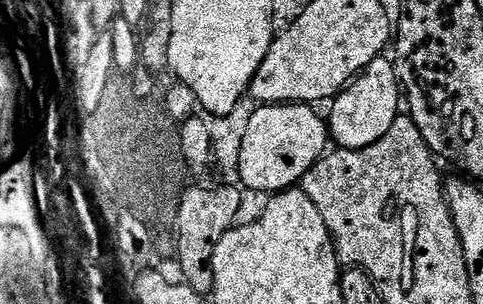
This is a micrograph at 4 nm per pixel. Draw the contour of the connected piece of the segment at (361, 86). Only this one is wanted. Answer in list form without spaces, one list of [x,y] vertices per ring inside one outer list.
[[[389,55],[376,57],[369,66],[358,73],[336,97],[332,98],[333,110],[327,113],[327,124],[334,142],[342,149],[362,149],[371,147],[371,143],[379,143],[387,131],[391,131],[393,124],[397,122],[401,109],[401,77],[397,74],[397,65],[389,58]]]

